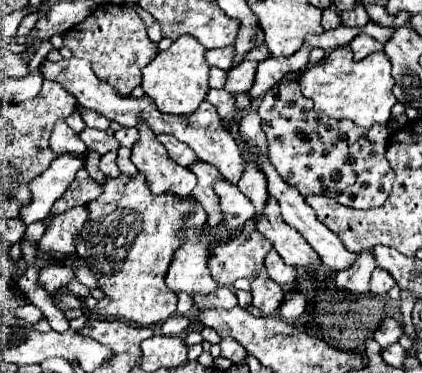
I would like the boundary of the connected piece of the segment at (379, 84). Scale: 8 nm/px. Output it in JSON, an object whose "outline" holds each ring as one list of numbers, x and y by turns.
{"outline":[[336,48,326,56,326,60,304,70,298,82,302,86,302,94,314,100,316,110,322,110,338,120,348,118,364,128,386,124,392,106,398,102,392,94,394,78,390,74,390,62,382,50,356,62,348,48]]}

